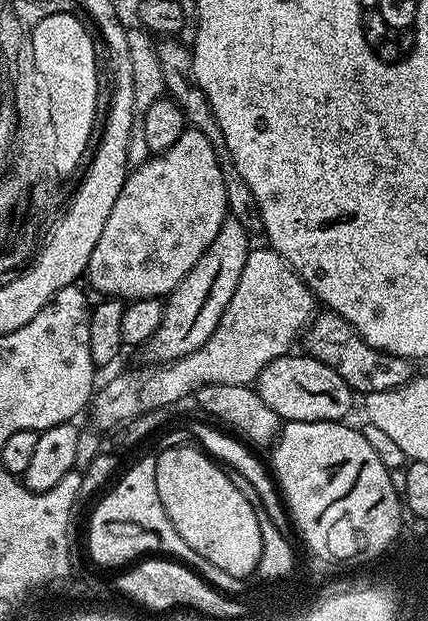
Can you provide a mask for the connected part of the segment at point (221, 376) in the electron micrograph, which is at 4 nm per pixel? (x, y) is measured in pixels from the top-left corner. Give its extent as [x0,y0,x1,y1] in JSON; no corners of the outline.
[89,246,317,433]

